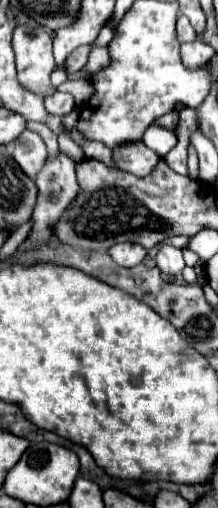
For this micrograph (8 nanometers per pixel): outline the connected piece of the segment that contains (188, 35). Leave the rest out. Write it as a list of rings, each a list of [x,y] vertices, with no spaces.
[[[179,16],[179,20],[177,20],[177,38],[179,38],[179,42],[195,42],[197,40],[197,36],[195,36],[197,32],[191,28],[191,26],[187,26],[187,18],[185,16]]]

